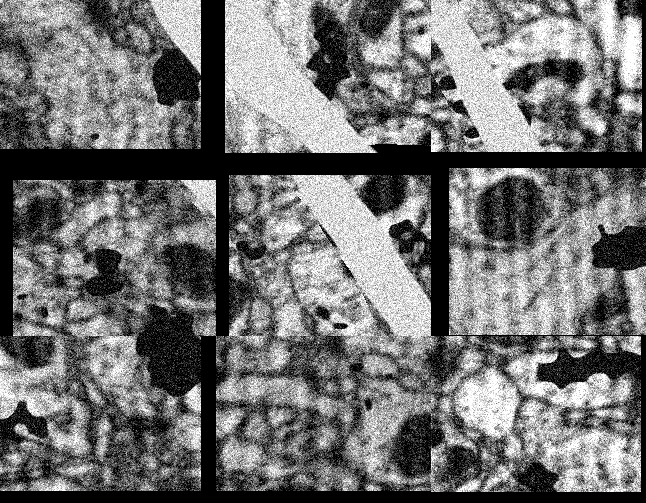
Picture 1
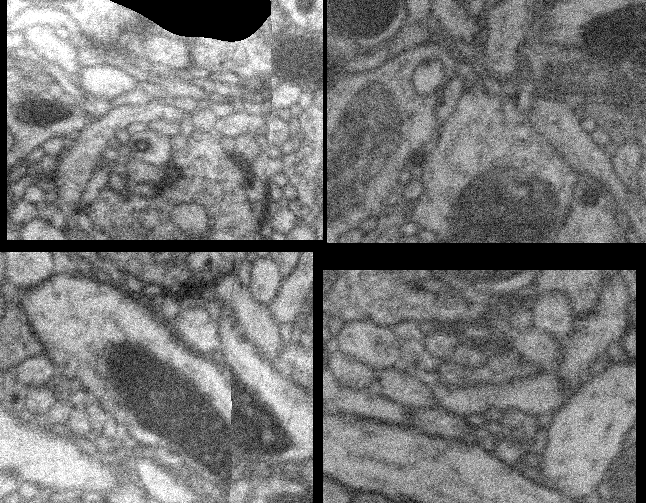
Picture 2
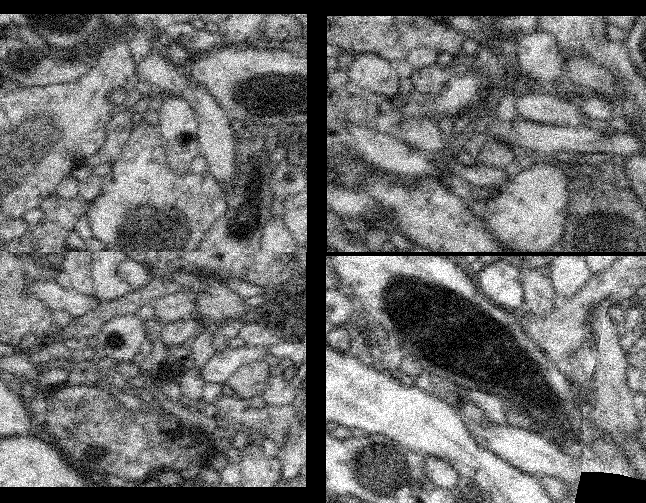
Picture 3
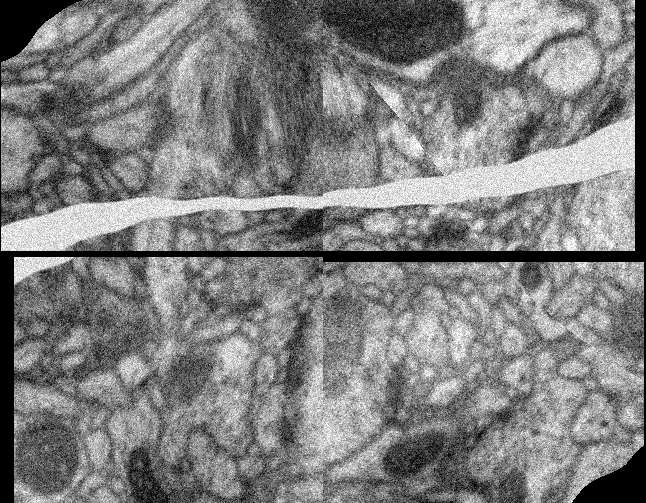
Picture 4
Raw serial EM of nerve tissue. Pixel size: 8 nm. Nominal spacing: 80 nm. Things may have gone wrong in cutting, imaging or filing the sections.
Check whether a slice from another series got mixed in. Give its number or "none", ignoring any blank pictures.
1

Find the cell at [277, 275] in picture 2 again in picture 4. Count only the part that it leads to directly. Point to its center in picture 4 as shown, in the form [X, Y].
[379, 221]

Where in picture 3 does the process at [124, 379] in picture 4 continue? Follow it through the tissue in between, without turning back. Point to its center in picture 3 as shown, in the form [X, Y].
[537, 53]

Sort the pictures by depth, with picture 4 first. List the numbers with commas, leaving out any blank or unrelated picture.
4, 3, 2

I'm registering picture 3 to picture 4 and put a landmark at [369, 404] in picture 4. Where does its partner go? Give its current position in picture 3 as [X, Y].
[19, 112]

